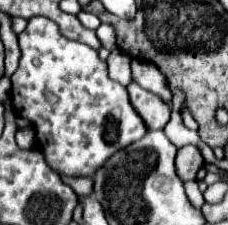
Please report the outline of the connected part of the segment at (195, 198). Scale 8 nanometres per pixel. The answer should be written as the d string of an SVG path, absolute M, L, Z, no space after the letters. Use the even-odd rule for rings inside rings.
M197 180L185 182L185 192L187 192L187 198L189 198L189 202L191 202L195 208L201 208L201 206L205 204L205 200L203 200L203 194L201 194L201 190L199 190L199 184L197 184Z

